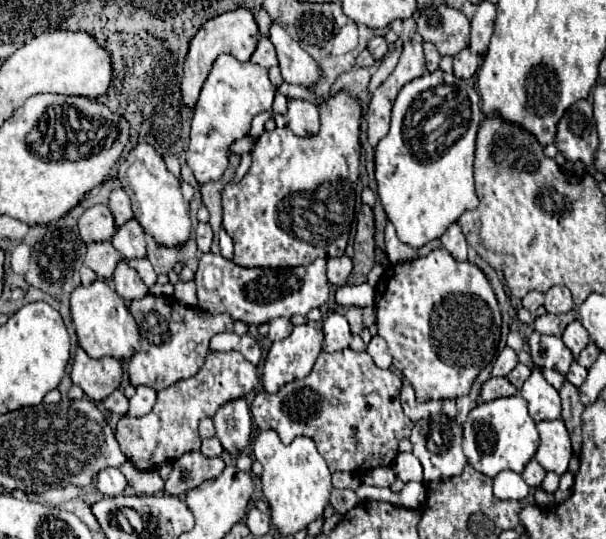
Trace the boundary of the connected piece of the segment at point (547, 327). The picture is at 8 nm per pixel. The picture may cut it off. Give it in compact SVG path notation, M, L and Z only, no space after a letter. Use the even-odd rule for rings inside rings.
M570 311L570 313L562 313L558 317L554 317L552 313L546 313L542 317L538 317L534 321L534 329L542 335L562 335L562 331L566 329L568 323L572 323L576 319L576 313Z

